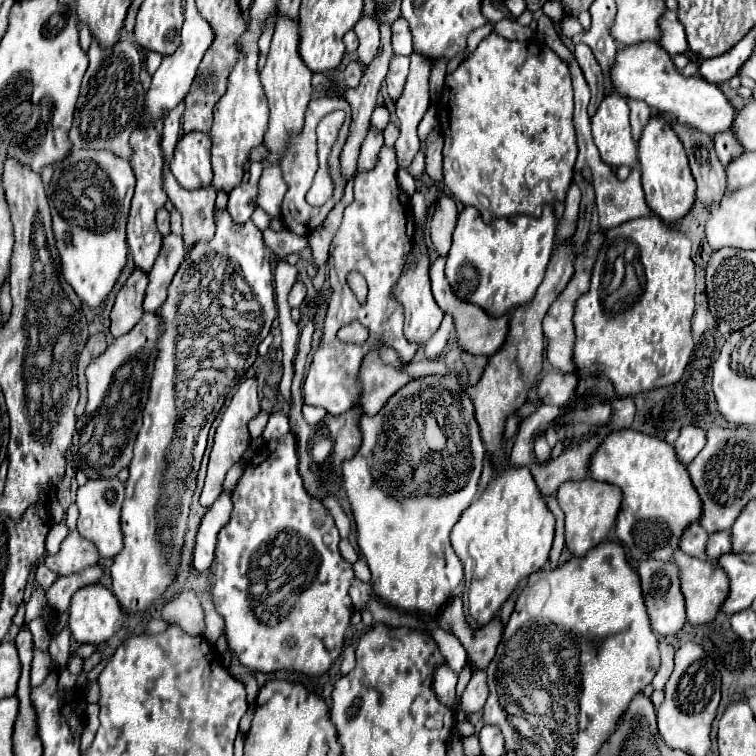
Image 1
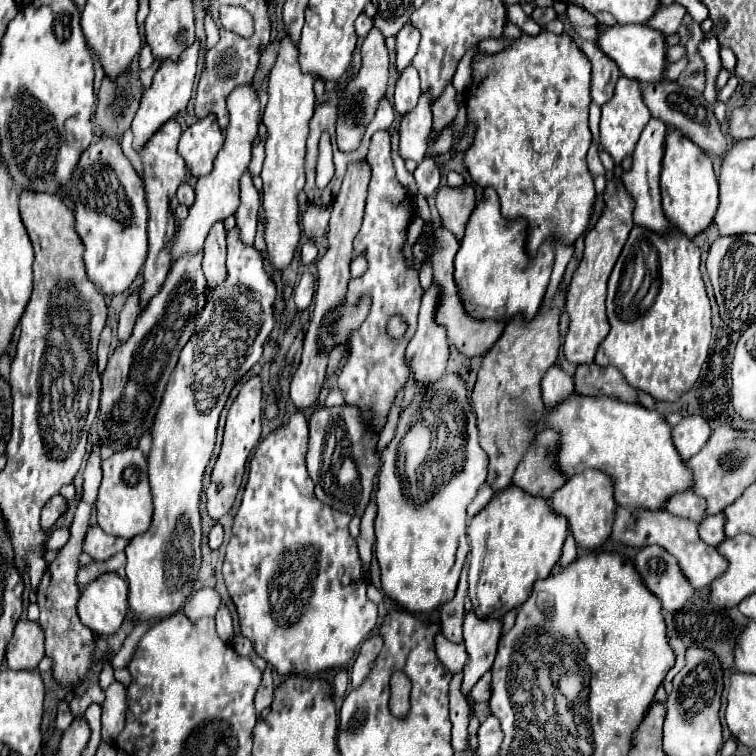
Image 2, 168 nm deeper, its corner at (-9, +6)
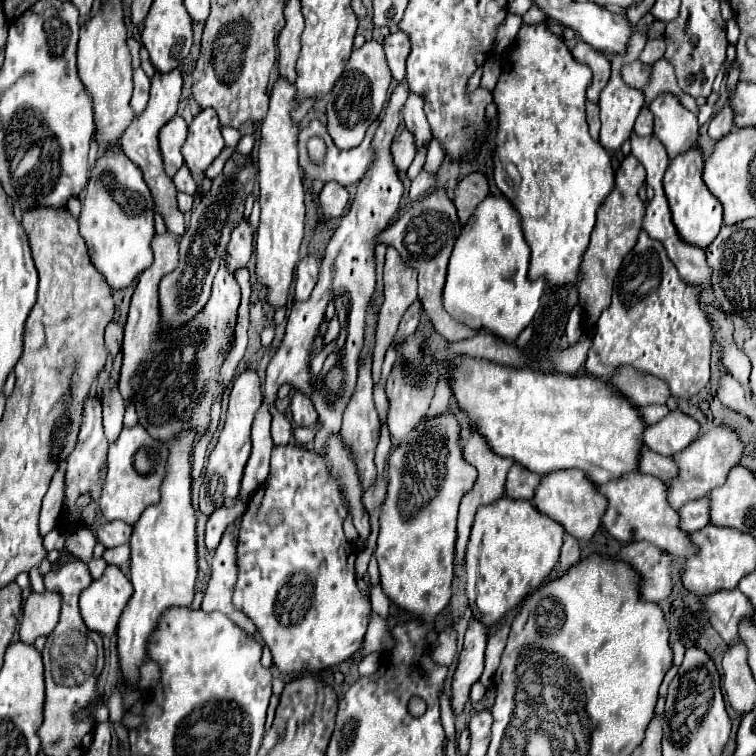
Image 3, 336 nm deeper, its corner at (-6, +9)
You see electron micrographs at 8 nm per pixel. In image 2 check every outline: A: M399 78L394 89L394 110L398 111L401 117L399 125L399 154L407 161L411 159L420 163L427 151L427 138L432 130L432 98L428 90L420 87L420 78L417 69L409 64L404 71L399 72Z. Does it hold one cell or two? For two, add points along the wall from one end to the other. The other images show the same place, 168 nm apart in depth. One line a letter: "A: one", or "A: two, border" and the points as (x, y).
A: two, border (422, 90), (416, 105), (402, 115)

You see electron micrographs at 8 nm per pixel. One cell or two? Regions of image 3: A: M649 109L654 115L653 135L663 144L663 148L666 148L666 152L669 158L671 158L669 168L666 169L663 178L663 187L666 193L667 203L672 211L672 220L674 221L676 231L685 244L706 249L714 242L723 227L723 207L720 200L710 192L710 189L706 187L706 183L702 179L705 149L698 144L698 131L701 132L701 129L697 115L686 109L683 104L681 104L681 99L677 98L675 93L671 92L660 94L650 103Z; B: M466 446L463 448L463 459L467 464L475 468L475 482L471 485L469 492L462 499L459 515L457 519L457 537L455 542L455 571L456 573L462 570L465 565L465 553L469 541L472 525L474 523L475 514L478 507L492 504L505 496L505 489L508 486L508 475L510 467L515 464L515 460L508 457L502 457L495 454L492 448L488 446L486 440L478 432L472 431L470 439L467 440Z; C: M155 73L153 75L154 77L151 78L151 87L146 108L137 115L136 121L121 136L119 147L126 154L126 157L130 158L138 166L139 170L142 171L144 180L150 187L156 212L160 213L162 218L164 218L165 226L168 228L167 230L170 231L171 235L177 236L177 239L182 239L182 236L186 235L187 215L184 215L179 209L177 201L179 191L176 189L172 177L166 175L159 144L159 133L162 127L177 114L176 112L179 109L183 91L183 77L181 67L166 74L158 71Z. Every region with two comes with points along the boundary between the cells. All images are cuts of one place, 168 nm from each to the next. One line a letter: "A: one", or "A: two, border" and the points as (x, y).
A: two, border (703, 152), (693, 148), (671, 159)
B: one
C: one

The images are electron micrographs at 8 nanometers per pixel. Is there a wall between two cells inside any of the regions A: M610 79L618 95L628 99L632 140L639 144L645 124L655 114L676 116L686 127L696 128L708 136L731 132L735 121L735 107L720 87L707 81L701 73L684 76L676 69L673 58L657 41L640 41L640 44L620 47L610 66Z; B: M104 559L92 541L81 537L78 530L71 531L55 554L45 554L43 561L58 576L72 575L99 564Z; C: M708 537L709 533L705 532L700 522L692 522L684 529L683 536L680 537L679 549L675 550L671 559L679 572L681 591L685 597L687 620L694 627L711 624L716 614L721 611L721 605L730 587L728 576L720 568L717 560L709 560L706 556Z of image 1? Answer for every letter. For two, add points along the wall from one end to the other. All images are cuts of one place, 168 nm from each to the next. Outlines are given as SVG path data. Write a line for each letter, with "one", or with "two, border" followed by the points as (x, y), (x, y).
A: two, border (628, 100), (641, 99), (655, 113)
B: one
C: two, border (679, 549), (681, 548), (689, 555), (708, 560)

